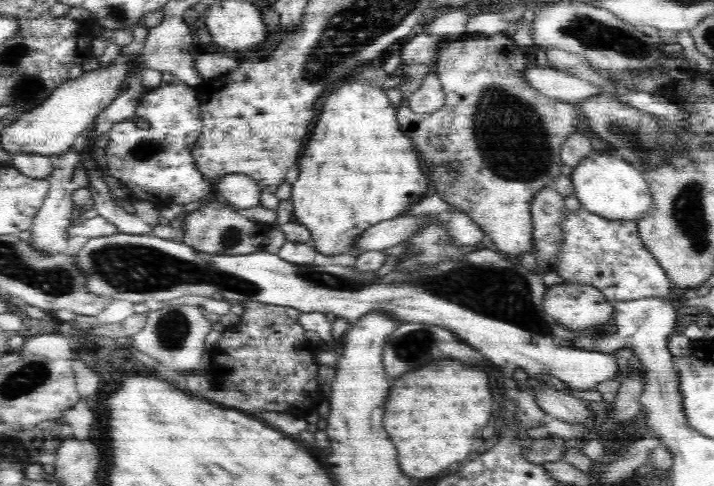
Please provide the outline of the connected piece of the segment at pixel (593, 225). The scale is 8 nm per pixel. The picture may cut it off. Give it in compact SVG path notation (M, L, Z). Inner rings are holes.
M583 206L577 213L565 210L566 220L562 222L562 248L558 252L556 271L565 282L583 282L597 288L611 302L638 300L638 298L667 298L671 294L672 284L668 275L660 268L659 262L644 248L639 237L639 228L631 220L608 220L588 212Z

